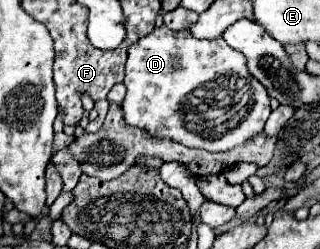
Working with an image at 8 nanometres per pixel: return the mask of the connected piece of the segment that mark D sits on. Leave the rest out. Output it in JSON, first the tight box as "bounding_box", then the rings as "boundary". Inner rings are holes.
{"bounding_box":[123,26,271,152],"boundary":[[[161,26],[161,28],[155,28],[153,34],[145,36],[145,38],[139,38],[133,46],[129,46],[129,58],[127,58],[127,64],[125,64],[125,86],[127,86],[127,94],[125,94],[125,100],[123,100],[123,114],[125,114],[125,122],[129,126],[135,126],[135,128],[141,128],[145,132],[149,132],[151,136],[155,138],[173,138],[175,142],[181,142],[189,148],[203,148],[203,150],[209,150],[209,152],[223,152],[223,150],[231,150],[233,146],[241,146],[243,142],[247,142],[249,138],[257,136],[259,132],[263,132],[263,126],[271,114],[271,106],[269,106],[269,94],[267,90],[263,88],[263,84],[259,80],[255,80],[253,76],[249,78],[249,70],[245,66],[245,56],[233,48],[227,46],[227,42],[223,38],[215,38],[215,40],[197,40],[193,38],[187,30],[169,30],[167,26]]]}

